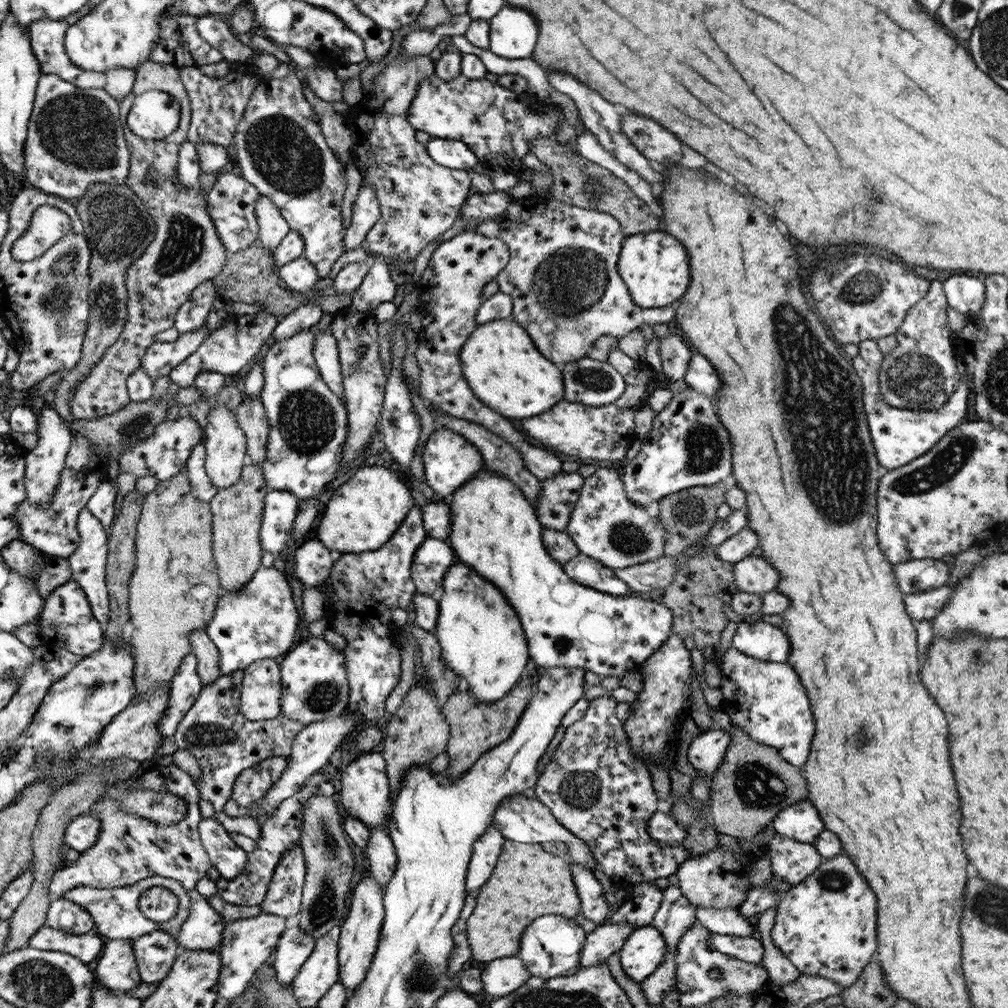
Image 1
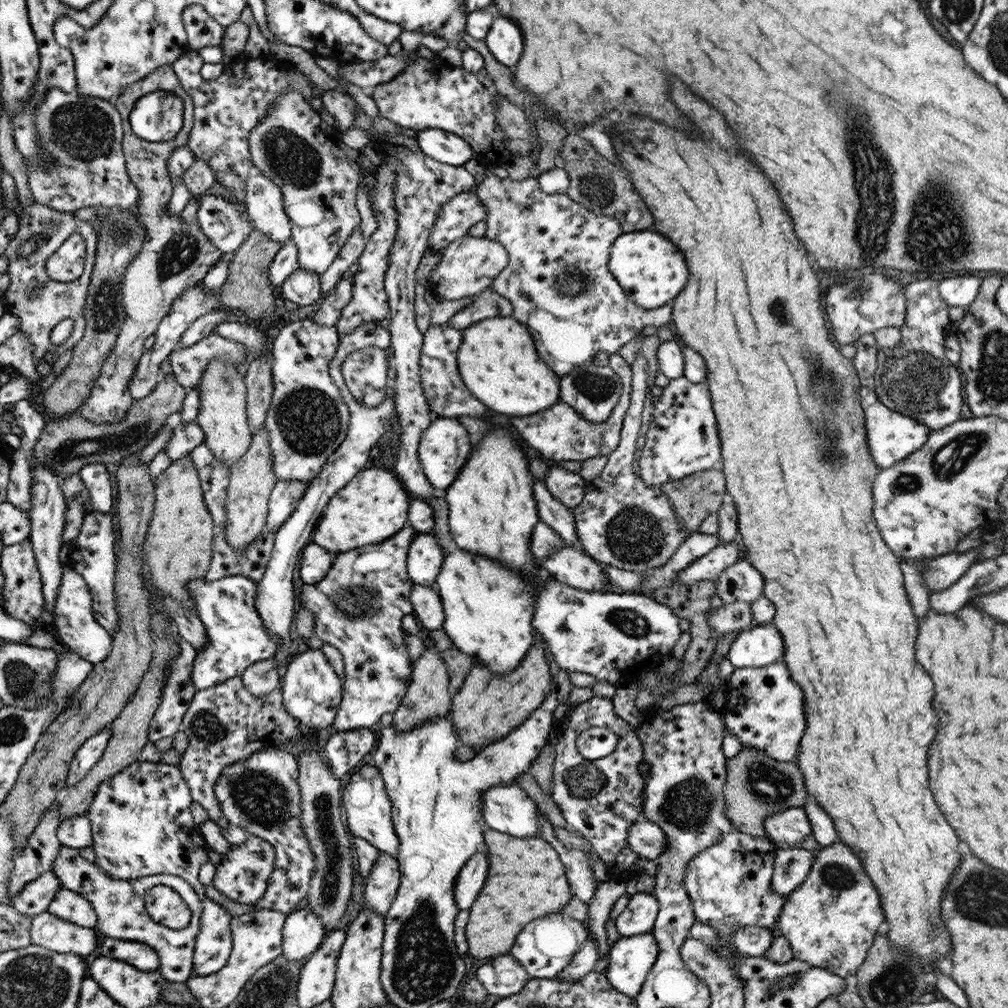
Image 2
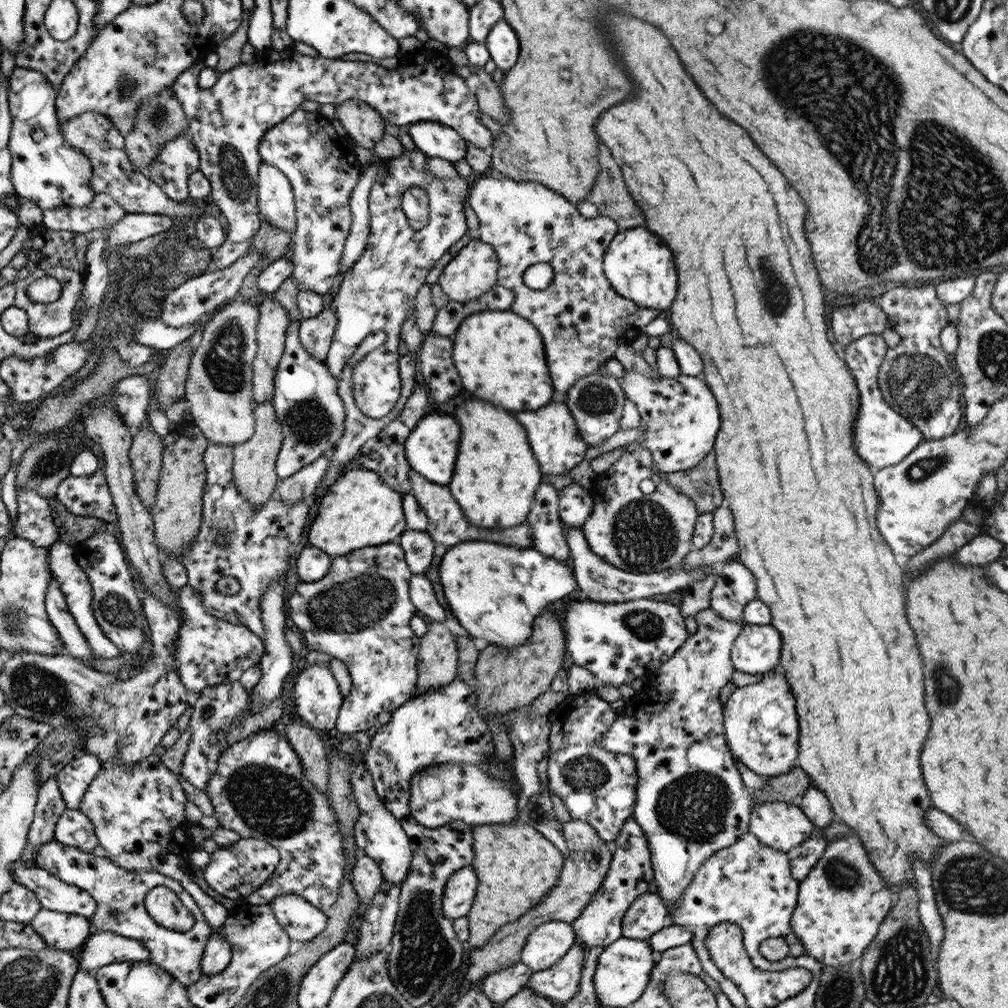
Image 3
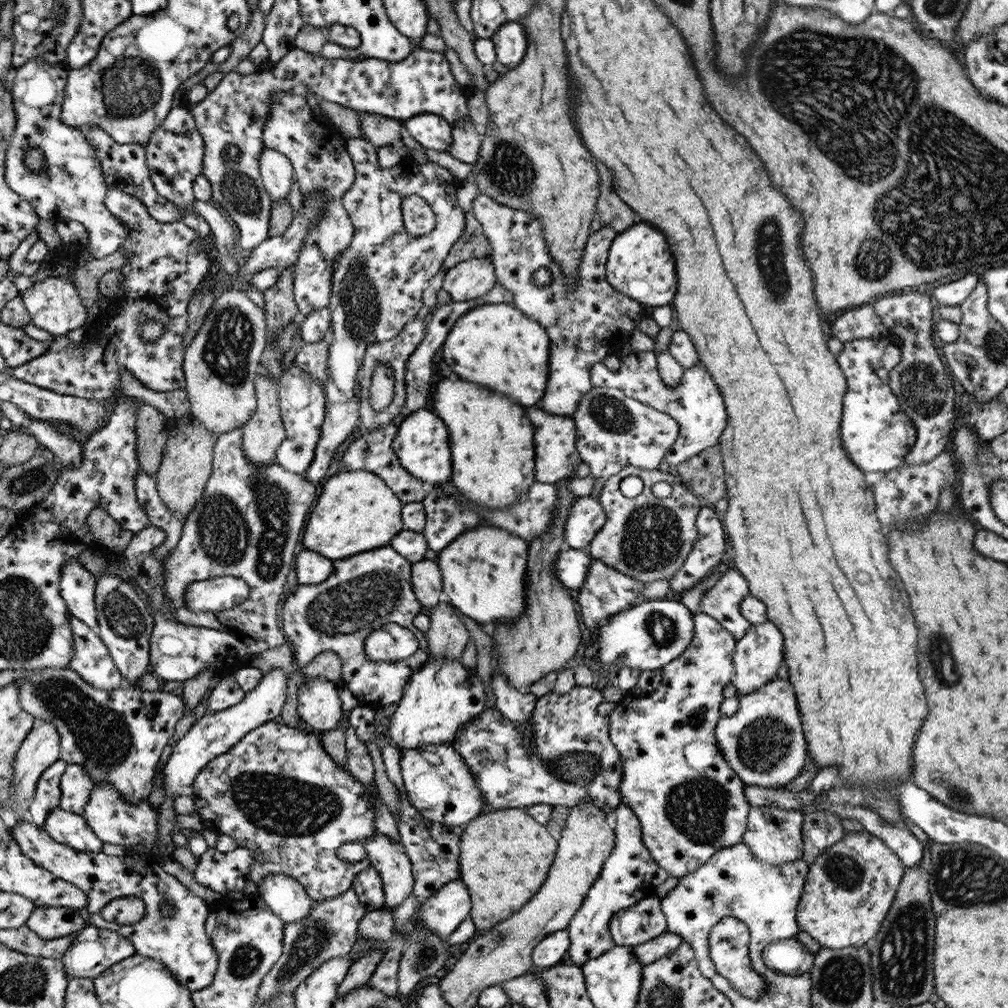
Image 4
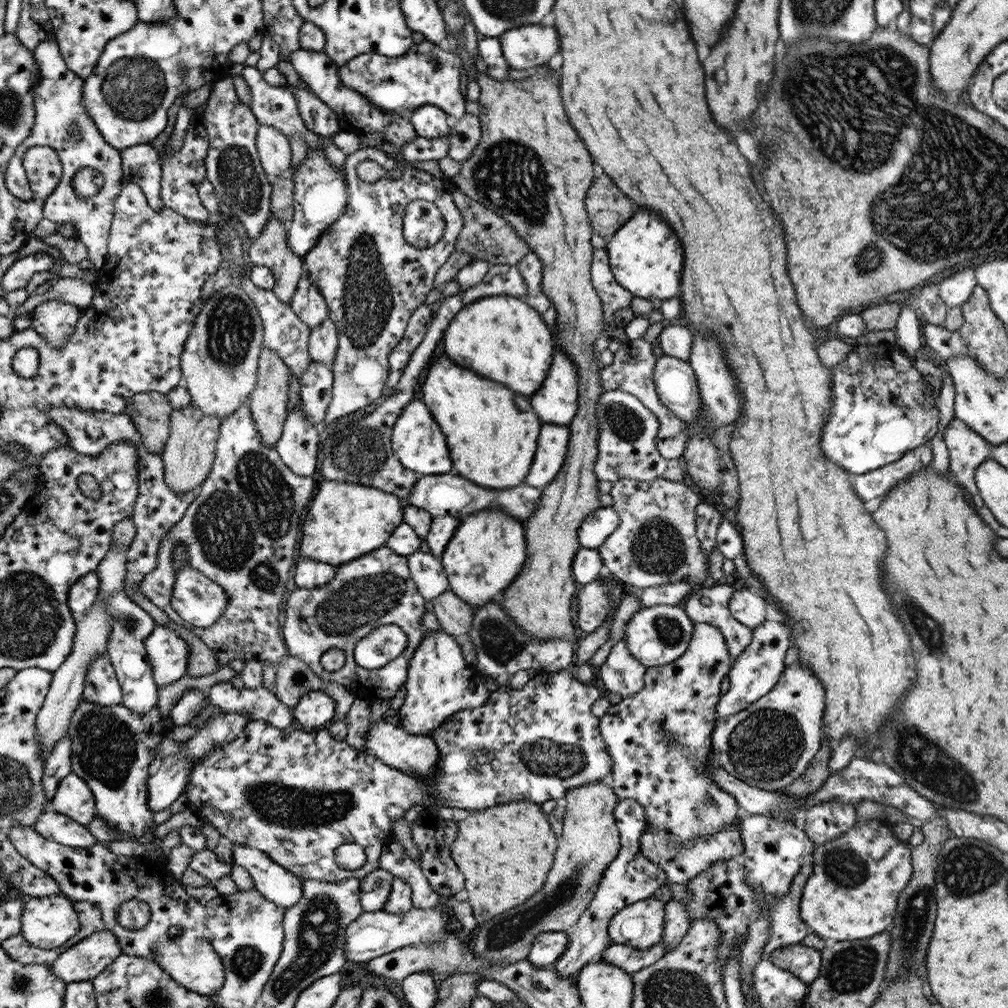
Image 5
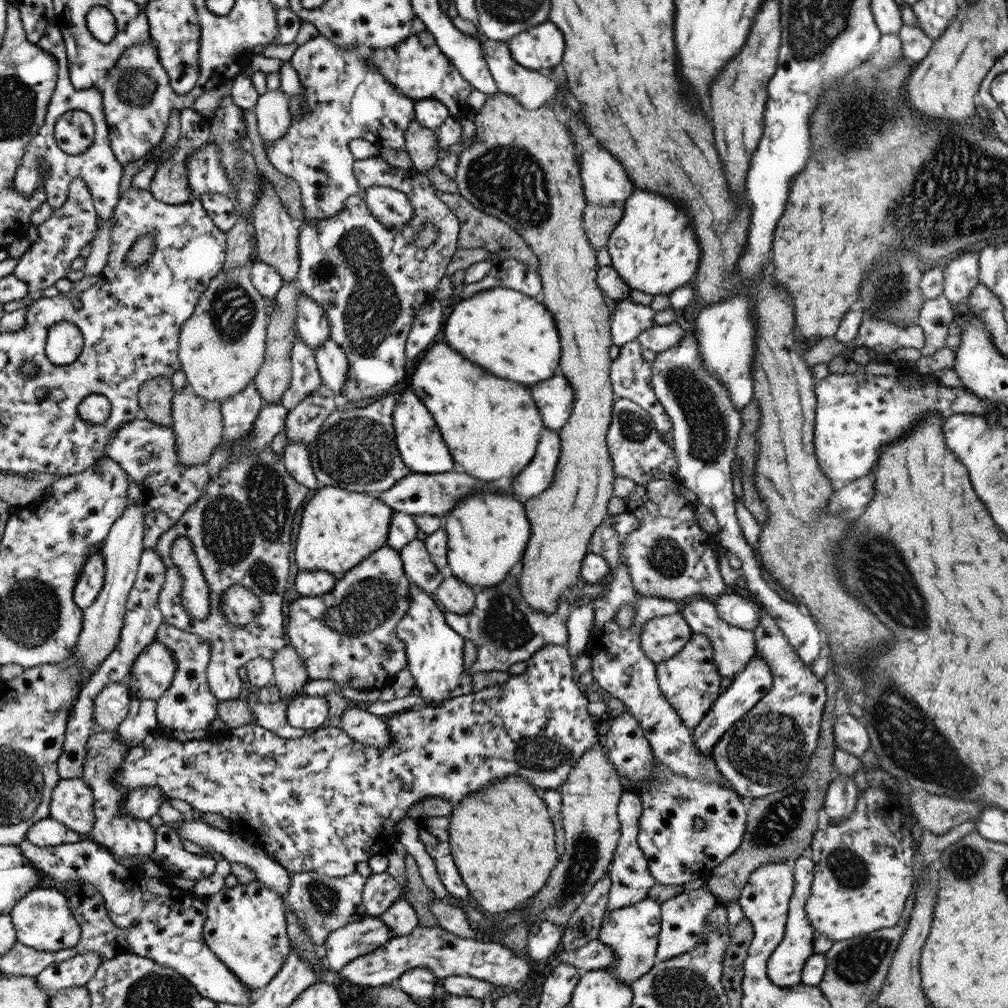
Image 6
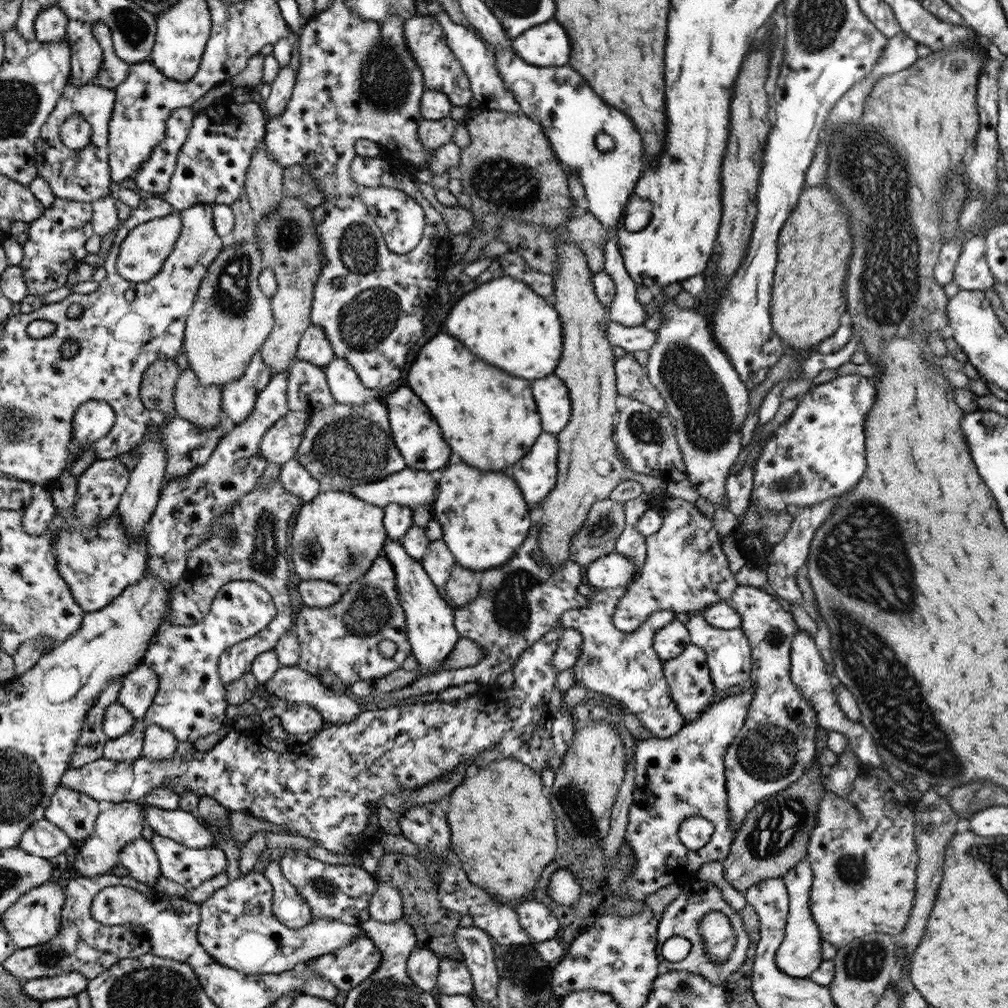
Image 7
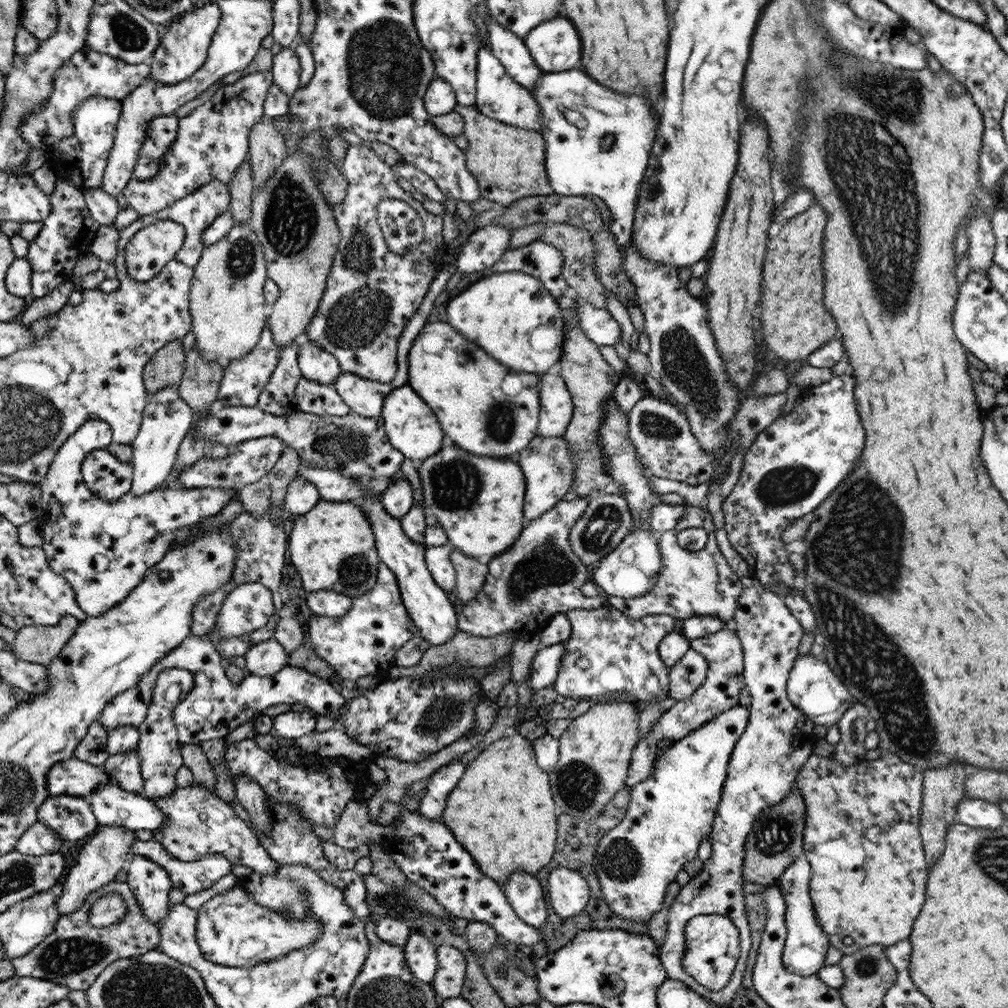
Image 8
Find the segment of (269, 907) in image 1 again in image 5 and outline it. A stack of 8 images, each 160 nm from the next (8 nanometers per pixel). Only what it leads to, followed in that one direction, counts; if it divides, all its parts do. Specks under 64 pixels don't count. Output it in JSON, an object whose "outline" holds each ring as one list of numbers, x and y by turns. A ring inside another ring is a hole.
{"outline":[[540,667,537,673,530,677,523,688,513,689,510,684,504,685,495,691,490,692,488,700,479,707,469,708,455,712,448,720,444,720,436,732,432,732,429,738,438,745,440,760,436,765,437,770,433,777,429,779,419,779,412,775,403,773,401,770,392,768,384,764,376,755,369,752,360,751,351,745,346,744,346,740,336,740,328,732,328,728,312,732,304,729,290,728,278,729,264,720,252,719,240,732,240,736,224,746,216,746,208,751,201,759,198,759,192,767,189,781,185,784,183,794,187,797,187,802,191,807,191,815,197,816,204,823,210,823,217,828,222,837,226,837,232,844,243,844,257,848,266,852,270,859,280,863,285,871,300,877,301,880,324,880,330,883,342,883,344,880,356,878,363,880,370,872,379,870,379,858,382,849,386,844,394,840,393,826,396,820,400,820,405,812,413,804,425,806,429,802,439,802,452,808,462,808,462,810,484,810,515,800,525,800,540,804,547,800,564,799,570,789,590,784,596,781,609,781,613,760,609,755,606,743,600,735,601,720,592,715,591,706,600,696,600,691,591,683,579,684,572,676,569,668,564,668,560,672,553,671,547,667],[343,844,359,844,366,853,366,862,358,870,342,870,335,859,337,848]]}

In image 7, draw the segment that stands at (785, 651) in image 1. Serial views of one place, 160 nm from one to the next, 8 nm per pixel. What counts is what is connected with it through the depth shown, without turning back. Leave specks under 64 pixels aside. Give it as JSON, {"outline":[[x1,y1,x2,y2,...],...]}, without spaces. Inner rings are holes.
{"outline":[[747,683,745,685,746,689,742,691,739,695,732,695,727,696,722,699,718,699,706,710,700,714,700,716,695,721,686,722,684,728,676,734,676,736,664,740,656,739,651,737,647,740,640,740,637,741,637,746,635,748,634,753,634,762,635,762,635,769,636,769,636,784,637,786,633,790,633,799,631,802,631,805,629,806,628,811,628,822,626,825,626,832,625,832,625,838,623,840,627,841,627,844,629,846,633,847,633,853,635,856,635,863,633,864,632,874,626,878,624,874,622,874,622,870,619,867,619,860,618,856,616,856,616,859,612,859,609,862,608,866,608,887,611,890,613,894,625,894,628,899,630,900,638,900,638,901,645,901,646,898,648,898,649,894,652,894,653,892,656,892,657,890,660,890,661,888,664,888,665,886,668,886,670,884,674,884,676,880,685,872,699,872,700,868,704,866,704,864,708,864,707,862,717,860,717,861,723,861,728,855,729,850,732,844,732,841,735,837,735,830,731,830,731,820,729,820,729,808,728,808,728,795,726,790,726,777,725,777,725,764,724,764,724,755,726,754,726,750,728,748,728,745,734,740,734,737,738,735,738,732,740,732,740,729,742,729,742,726,744,726,744,722,746,722,748,709,750,706,750,703,752,702,752,699,754,698,754,687,753,684,751,684,751,687,747,687],[692,816,700,816,702,818,705,818,708,820,708,822,711,822,714,825,715,831,712,833,712,836,710,837,710,840,708,841,708,844,706,846,703,846,702,848,699,848,698,850,690,850,689,848,686,848,682,842,680,842,679,837,679,828,682,822,684,822,687,818,690,818]]}

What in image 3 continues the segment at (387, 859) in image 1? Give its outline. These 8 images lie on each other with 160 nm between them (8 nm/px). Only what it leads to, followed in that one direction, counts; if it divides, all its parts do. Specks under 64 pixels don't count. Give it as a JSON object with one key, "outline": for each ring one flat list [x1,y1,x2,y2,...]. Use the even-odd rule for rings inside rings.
{"outline":[[384,880,382,882,380,890,369,902,361,922,355,958,372,956,390,946,399,911,401,887]]}

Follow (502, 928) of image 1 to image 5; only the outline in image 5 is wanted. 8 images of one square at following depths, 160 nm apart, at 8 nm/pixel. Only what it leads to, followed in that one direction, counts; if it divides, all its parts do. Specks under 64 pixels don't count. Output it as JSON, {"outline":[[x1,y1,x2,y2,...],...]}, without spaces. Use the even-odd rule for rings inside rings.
{"outline":[[515,800,492,808,473,811,470,816,457,823,458,834,451,844,452,860,464,874,468,902,473,908,475,919,479,924,485,923,493,916,498,916,511,908,526,902,536,890,542,888,546,874,554,862,557,841,548,817,540,804,525,800]]}

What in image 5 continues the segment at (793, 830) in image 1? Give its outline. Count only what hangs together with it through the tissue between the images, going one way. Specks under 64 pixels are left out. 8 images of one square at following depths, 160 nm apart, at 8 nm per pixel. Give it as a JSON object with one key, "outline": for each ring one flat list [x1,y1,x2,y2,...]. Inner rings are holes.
{"outline":[[743,814,741,818,741,837,744,843,741,855,746,866,746,882,753,890,762,892,770,898,769,906,774,906,772,898,788,894,796,873,804,865,815,849,815,844,808,835,790,821,778,820,771,815]]}

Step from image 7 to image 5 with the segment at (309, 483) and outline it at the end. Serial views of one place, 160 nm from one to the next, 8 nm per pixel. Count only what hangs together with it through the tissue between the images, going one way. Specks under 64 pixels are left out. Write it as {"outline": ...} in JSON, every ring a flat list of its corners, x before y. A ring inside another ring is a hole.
{"outline":[[301,403,287,415,283,434,274,448,292,472,302,477,311,477,316,472,318,433]]}

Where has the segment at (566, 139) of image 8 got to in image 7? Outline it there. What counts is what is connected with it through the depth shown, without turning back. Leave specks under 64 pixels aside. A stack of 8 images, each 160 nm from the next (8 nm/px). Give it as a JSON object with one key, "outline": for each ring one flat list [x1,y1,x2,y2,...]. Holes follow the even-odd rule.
{"outline":[[491,46,496,57,496,68,499,70,503,78,505,87,513,92,516,102,520,105,519,112,532,118,532,121,540,124,544,129,544,135,548,136,548,141,552,145,552,151,556,154,556,159,560,164,568,170,578,172,578,178,584,187,586,198,590,202,590,212,603,224,603,227,609,232,609,239,605,242,605,271,610,275,616,287,616,294,612,304,608,306,609,320,615,323,633,327,640,326,646,322,646,311,644,305,640,304,637,299,637,284,632,280,624,265,624,260,620,256,620,248,618,248,618,229,623,208,629,203,634,188,642,176,645,168,644,144,640,140,640,134,636,132,634,124,628,120,628,116,624,116,624,112,620,112,617,108,606,104,600,98,589,84,586,84,584,78,579,72,576,72,569,64,562,67,539,67,528,64,522,60,511,48,495,48],[606,132,614,138,614,152,606,154,596,150,594,138,596,134]]}

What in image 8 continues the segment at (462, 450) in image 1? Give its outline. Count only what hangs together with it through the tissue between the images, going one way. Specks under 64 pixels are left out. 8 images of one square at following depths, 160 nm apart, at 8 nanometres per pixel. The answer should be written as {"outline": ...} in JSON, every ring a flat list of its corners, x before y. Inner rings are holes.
{"outline":[[408,384,394,388,386,396,381,412,388,442,410,460,426,460,438,452,447,441,435,412]]}

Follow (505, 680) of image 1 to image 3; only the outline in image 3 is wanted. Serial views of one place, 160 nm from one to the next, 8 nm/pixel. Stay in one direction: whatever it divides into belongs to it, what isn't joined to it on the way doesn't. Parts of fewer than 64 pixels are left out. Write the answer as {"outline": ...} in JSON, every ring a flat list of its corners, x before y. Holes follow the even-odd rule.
{"outline":[[467,541,448,547,439,566,439,579,443,585,444,596,450,612,466,633,468,638,486,640,489,645,506,648,519,647,532,635,536,616,544,612,550,604,568,596,577,588,572,560,559,561,544,556,534,547,515,547,504,543,486,541]]}

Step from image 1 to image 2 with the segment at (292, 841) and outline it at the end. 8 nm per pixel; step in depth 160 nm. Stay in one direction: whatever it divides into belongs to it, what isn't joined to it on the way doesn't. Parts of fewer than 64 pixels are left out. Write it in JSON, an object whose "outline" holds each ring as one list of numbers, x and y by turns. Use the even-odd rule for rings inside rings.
{"outline":[[376,728,342,731,334,734,326,746,326,758,330,760,331,773,339,780,358,762,365,762,378,744],[249,834,244,844,232,845,231,849,222,855,221,862,215,870,214,888,236,902,254,905,266,892,274,865,275,850,271,844]]}

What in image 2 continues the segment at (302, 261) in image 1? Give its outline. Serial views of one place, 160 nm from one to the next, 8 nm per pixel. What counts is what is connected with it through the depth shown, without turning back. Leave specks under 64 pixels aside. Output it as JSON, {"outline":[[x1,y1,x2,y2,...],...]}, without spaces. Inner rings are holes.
{"outline":[[299,267,281,284,278,294,299,306,312,306,322,297,320,277]]}

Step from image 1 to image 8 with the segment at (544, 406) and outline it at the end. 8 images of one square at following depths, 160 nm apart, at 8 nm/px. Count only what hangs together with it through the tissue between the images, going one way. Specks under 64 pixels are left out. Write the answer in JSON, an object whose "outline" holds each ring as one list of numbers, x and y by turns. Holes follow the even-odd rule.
{"outline":[[525,272,487,275,446,304,448,324,512,370,542,375,563,354,565,320,558,299]]}

